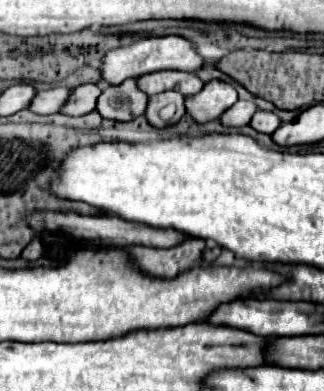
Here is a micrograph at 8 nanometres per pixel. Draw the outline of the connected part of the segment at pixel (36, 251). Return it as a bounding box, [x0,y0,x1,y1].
[22,238,42,260]

